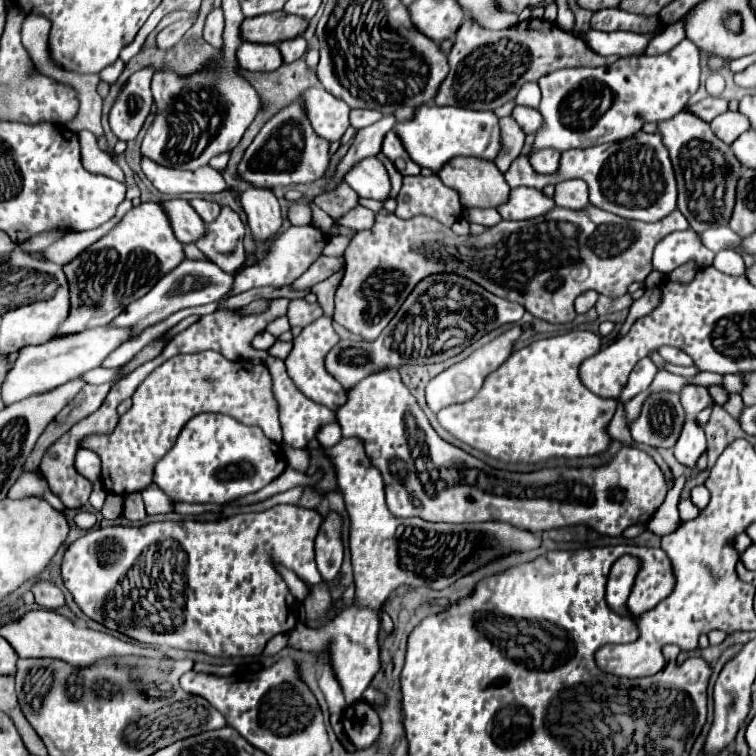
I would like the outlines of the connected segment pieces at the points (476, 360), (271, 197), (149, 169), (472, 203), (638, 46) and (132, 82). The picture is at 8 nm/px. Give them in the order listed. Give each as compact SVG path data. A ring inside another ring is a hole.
M513 325L509 331L501 333L499 337L495 337L493 341L489 341L487 345L475 349L467 359L451 365L449 369L445 369L437 377L433 377L427 383L427 387L425 387L425 397L427 397L429 409L433 413L437 413L443 407L449 407L449 405L455 405L455 403L463 403L463 401L469 401L471 397L475 397L477 391L481 389L485 377L489 373L493 373L501 363L505 363L505 359L513 353L513 345L519 339L519 335L521 335L521 327L519 325Z
M247 185L241 193L241 205L247 213L247 225L251 227L257 245L279 233L283 215L273 189Z
M141 159L141 169L147 179L167 195L183 195L183 193L221 193L225 191L225 181L219 171L211 167L199 167L197 171L181 171L171 167L161 167L151 159Z
M453 159L437 175L459 193L463 207L497 207L509 199L511 187L493 161Z
M589 29L583 35L585 43L599 55L619 55L619 57L641 55L651 37L653 35L637 35L637 33L625 33L625 31L601 33L595 29Z
M149 67L133 73L109 111L111 131L121 141L135 139L151 111L151 105L153 105L153 97L149 89L151 77L153 77L153 71Z

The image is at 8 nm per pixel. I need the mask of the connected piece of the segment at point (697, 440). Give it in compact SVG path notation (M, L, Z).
M685 421L681 437L675 445L675 459L687 469L695 469L699 457L707 451L703 429L695 421Z

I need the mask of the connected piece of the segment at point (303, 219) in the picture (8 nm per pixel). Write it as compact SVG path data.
M291 203L287 209L287 219L291 225L309 225L313 221L313 211L309 205Z

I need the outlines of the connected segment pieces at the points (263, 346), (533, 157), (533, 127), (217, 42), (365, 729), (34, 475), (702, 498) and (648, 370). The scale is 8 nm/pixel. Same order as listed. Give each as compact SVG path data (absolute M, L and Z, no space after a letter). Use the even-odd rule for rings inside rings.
M263 331L263 333L259 333L259 335L253 337L253 347L259 349L259 351L267 351L275 341L277 341L277 339L275 339L271 333Z
M537 149L529 155L529 161L537 173L555 173L559 167L559 157L561 153L555 149Z
M515 105L511 111L511 117L517 121L517 125L529 135L529 133L537 133L541 127L541 113L537 109L531 107L521 107Z
M213 9L205 21L205 29L203 29L203 39L213 45L217 51L221 49L221 39L223 35L223 11L221 9Z
M359 701L359 703L345 709L343 727L345 727L347 737L351 739L351 743L357 749L367 749L379 737L377 711L369 703Z
M37 469L33 471L25 471L9 489L9 499L25 499L25 497L37 497L47 501L51 507L63 511L63 503L49 491L47 481L37 473Z
M697 485L691 489L691 501L699 507L699 509L705 509L707 503L709 503L709 491L705 485Z
M643 357L643 359L633 367L633 371L631 371L631 375L629 375L629 383L625 385L625 391L621 393L621 399L619 399L619 401L627 403L629 399L633 399L633 395L645 391L645 389L651 385L651 381L653 381L653 377L655 377L657 371L659 371L657 365L655 365L649 357Z

